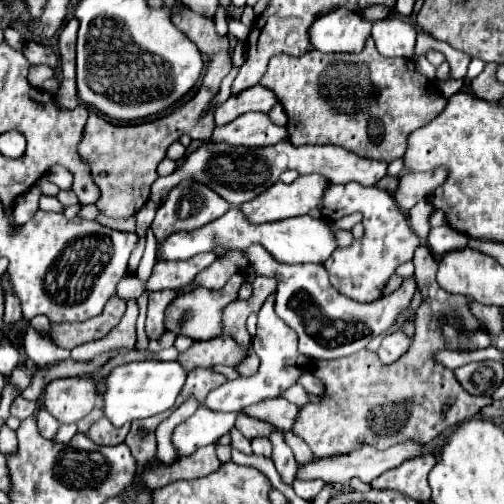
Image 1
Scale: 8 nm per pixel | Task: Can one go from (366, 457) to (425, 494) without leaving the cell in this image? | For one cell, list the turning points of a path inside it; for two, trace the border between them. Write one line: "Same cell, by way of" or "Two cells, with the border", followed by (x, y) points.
Two cells, with the border (372, 483), (383, 472), (398, 468), (407, 460), (416, 459), (417, 456), (426, 455), (427, 452)

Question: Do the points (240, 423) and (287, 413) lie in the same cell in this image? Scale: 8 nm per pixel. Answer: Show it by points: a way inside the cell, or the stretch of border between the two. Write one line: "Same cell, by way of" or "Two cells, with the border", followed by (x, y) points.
Two cells, with the border (242, 413), (248, 414), (249, 416), (254, 416), (256, 419), (264, 420), (266, 421), (266, 423), (272, 424), (274, 429)

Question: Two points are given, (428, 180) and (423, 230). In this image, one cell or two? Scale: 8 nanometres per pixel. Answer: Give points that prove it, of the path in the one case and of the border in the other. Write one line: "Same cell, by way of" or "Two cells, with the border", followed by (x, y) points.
Two cells, with the border (407, 214), (410, 213), (410, 211), (419, 202), (426, 201)

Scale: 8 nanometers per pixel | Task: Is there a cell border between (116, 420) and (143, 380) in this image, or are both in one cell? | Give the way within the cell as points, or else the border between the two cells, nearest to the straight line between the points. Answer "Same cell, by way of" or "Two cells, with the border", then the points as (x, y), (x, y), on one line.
Same cell, by way of (139, 380)

